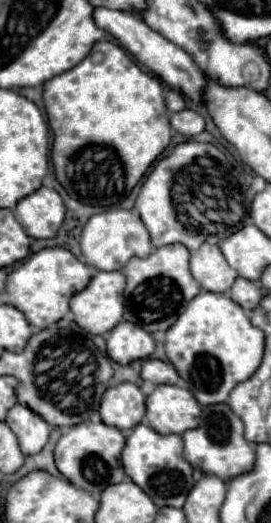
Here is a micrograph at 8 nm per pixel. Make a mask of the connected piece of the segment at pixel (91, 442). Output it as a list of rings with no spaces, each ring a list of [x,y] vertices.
[[[81,422],[59,438],[55,446],[55,464],[71,484],[99,496],[107,486],[125,480],[125,470],[119,460],[125,440],[125,434],[113,426],[107,426],[103,422]]]

